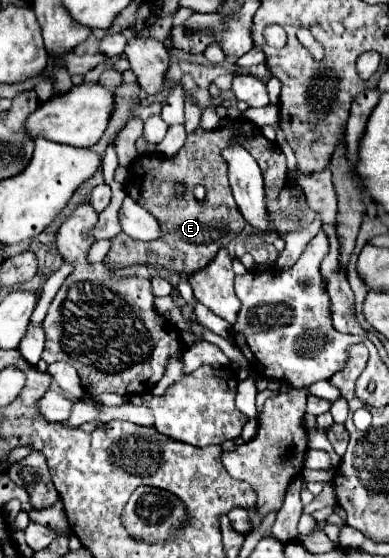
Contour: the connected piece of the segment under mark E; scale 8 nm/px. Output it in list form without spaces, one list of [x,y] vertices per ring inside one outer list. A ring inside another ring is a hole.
[[[198,127],[186,137],[186,143],[176,155],[164,157],[158,153],[142,155],[140,163],[154,163],[150,173],[142,175],[142,195],[140,201],[146,201],[146,211],[154,213],[160,223],[160,231],[164,231],[164,239],[154,239],[152,243],[134,241],[124,233],[118,233],[112,241],[112,247],[106,255],[108,265],[150,265],[156,269],[166,269],[176,275],[190,275],[196,269],[202,269],[220,247],[226,247],[242,229],[244,217],[240,215],[236,201],[230,191],[226,161],[220,151],[230,143],[232,129],[218,127],[214,131],[204,131]],[[182,181],[186,185],[186,195],[174,195],[174,183]],[[196,185],[206,187],[206,201],[196,201],[192,189]]]

